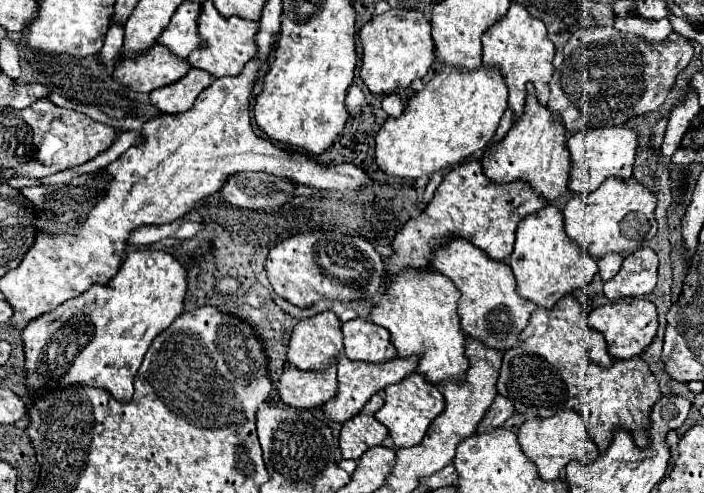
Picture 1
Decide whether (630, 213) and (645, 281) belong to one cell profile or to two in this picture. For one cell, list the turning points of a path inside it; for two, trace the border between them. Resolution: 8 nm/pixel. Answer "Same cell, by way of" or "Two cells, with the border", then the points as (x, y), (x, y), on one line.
Two cells, with the border (624, 255), (631, 254), (638, 248), (642, 248), (645, 246)

